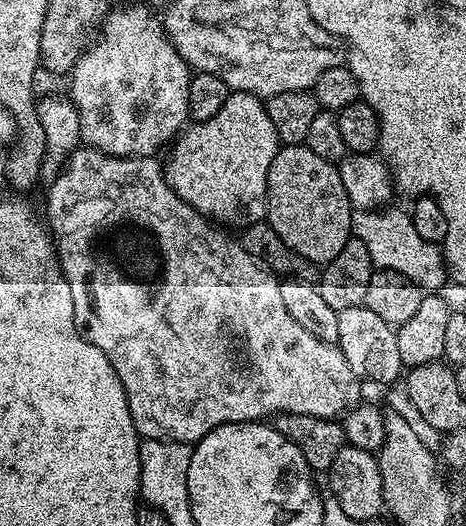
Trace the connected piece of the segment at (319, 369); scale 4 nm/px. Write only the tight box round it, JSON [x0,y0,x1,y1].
[45,146,361,446]

